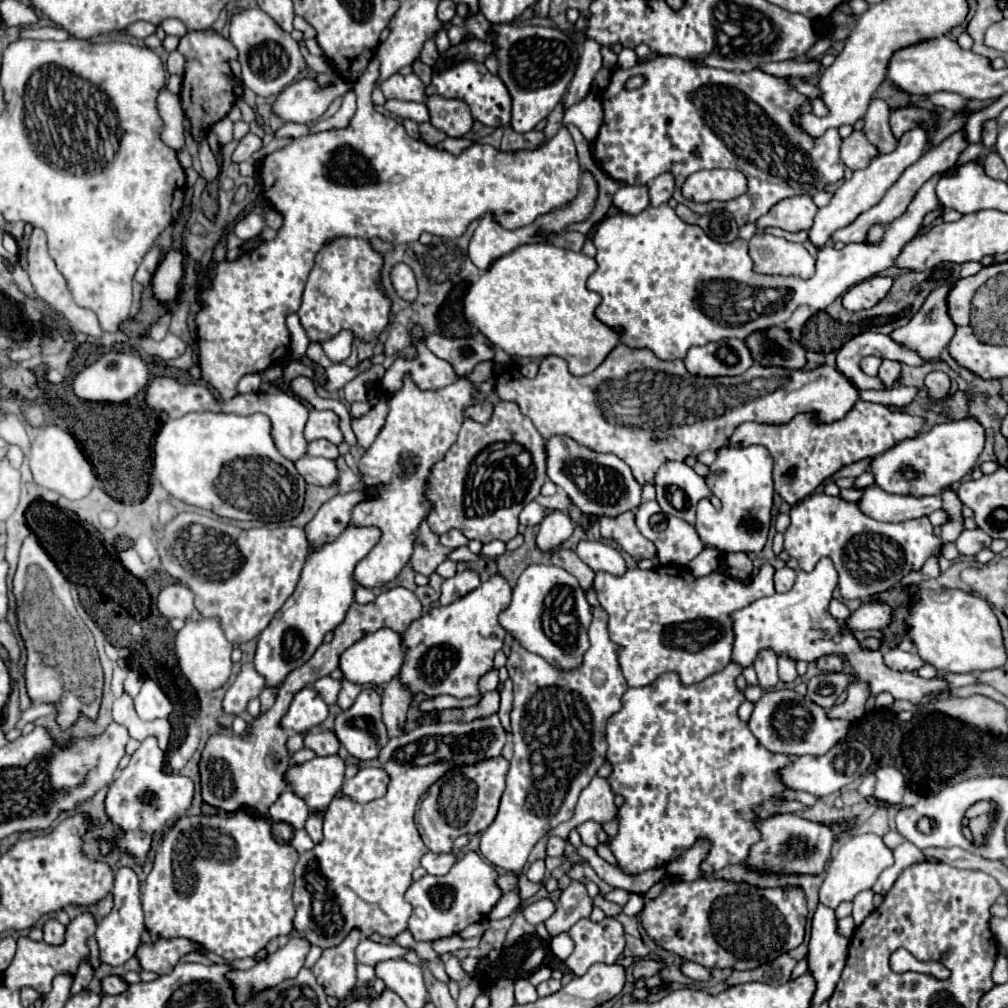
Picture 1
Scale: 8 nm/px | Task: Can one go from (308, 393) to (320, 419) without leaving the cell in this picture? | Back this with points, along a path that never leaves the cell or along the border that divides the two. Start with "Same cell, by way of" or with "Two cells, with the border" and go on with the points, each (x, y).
Two cells, with the border (310, 408), (332, 410), (339, 416), (344, 443)

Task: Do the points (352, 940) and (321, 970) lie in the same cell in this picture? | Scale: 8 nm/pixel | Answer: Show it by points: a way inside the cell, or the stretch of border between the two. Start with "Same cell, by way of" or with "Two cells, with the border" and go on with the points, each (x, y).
Same cell, by way of (329, 958)

